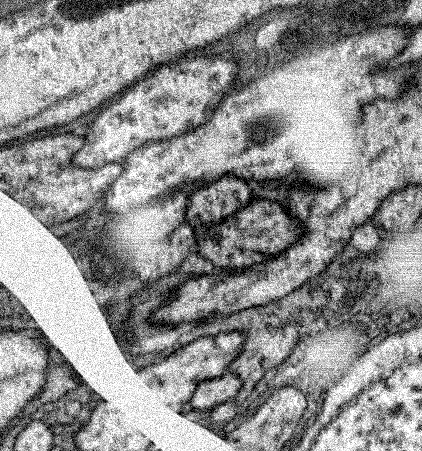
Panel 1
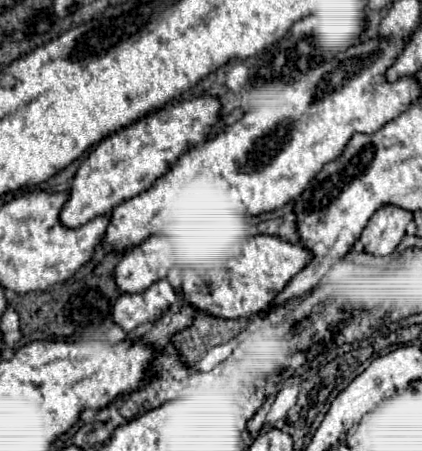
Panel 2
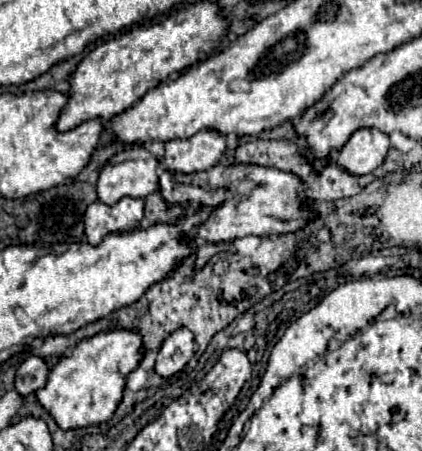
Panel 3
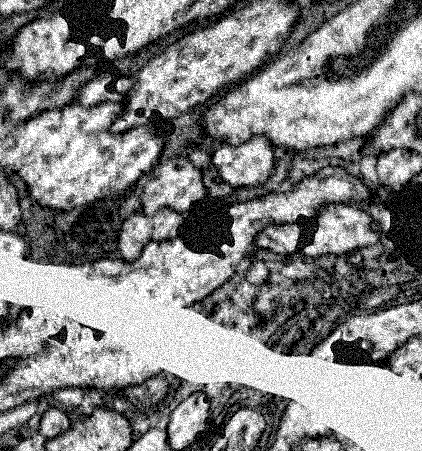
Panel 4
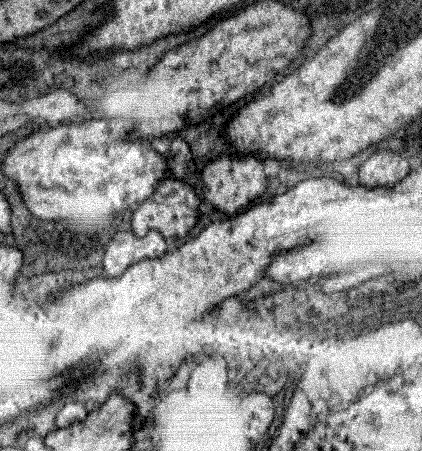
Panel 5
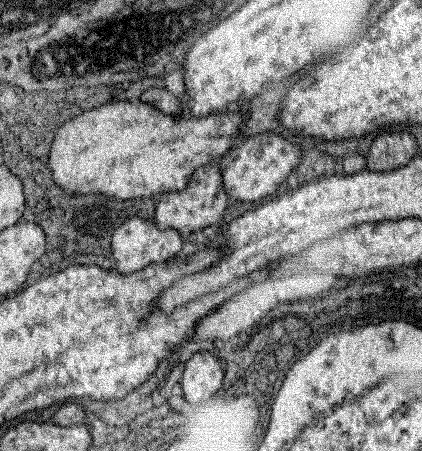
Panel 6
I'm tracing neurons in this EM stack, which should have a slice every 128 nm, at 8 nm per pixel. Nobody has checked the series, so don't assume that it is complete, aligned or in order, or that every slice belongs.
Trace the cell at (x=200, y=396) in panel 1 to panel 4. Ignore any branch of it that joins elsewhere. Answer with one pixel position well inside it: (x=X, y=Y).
(x=190, y=421)

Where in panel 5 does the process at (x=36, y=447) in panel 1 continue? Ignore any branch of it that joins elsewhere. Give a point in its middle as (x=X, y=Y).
(x=73, y=412)

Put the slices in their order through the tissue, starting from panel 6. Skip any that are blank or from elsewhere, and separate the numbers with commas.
6, 5, 4, 3, 2, 1

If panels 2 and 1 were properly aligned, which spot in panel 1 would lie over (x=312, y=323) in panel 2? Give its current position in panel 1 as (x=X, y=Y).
(x=326, y=283)

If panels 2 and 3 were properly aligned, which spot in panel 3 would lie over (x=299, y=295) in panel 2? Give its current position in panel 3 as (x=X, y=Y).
(x=271, y=224)

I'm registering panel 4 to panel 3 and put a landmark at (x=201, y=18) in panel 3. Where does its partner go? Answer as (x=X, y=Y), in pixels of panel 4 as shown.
(x=243, y=33)

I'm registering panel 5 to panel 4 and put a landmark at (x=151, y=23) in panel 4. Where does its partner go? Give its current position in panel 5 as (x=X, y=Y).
(x=135, y=44)

